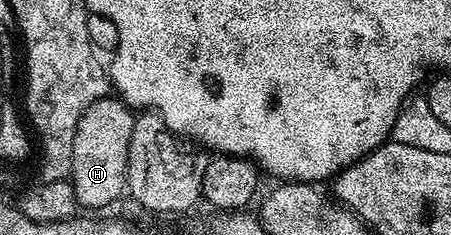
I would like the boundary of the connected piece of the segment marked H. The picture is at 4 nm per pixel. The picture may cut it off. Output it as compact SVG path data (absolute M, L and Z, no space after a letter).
M119 97L96 99L87 113L79 117L79 125L75 128L71 182L82 208L109 207L120 197L121 191L123 195L126 190L125 174L134 118L134 108L127 106Z

